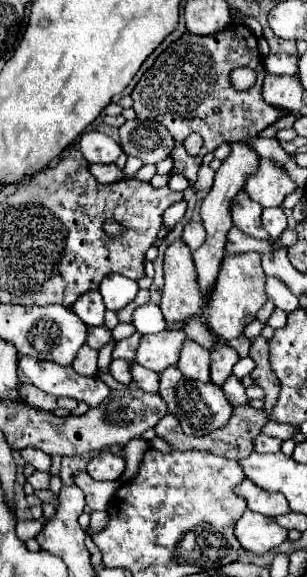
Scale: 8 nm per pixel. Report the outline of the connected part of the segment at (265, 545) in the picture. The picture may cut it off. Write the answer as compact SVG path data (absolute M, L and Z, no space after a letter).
M248 509L238 519L234 527L234 535L244 551L254 555L264 555L270 549L276 549L278 545L282 545L286 541L288 531L280 527L274 519Z

